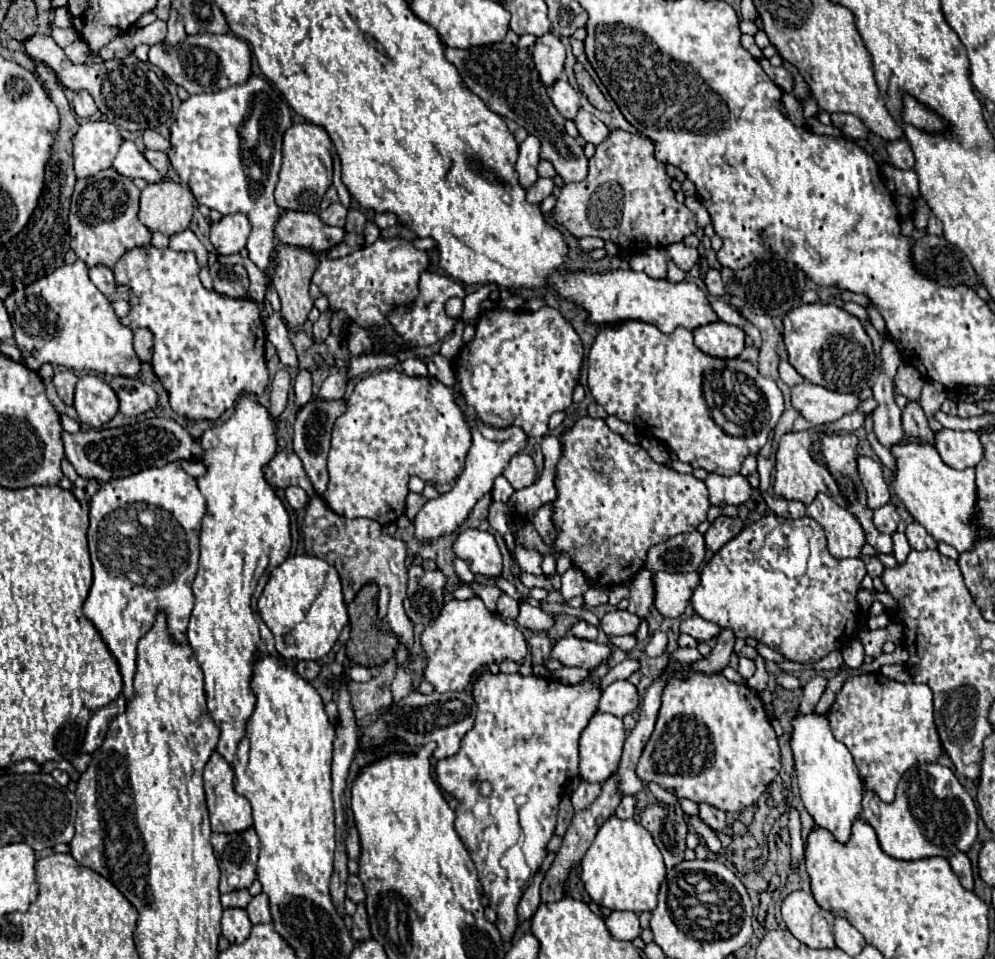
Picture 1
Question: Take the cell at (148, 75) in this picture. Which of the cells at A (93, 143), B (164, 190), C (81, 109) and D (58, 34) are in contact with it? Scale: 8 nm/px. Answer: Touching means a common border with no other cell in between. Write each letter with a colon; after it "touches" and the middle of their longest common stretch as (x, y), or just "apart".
A: touches (112, 122)
B: apart
C: touches (91, 96)
D: touches (56, 43)

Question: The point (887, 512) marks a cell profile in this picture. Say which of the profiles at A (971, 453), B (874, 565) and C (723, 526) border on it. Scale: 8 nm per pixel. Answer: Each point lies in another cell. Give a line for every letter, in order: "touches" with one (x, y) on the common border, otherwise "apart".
A: apart
B: apart
C: apart

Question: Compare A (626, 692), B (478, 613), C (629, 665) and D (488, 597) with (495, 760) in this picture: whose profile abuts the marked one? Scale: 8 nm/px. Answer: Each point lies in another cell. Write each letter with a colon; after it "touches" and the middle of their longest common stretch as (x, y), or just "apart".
A: touches (599, 700)
B: touches (477, 676)
C: touches (599, 679)
D: apart

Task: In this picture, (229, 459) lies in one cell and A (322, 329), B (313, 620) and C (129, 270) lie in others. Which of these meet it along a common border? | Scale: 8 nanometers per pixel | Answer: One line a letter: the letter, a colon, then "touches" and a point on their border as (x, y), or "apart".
A: apart
B: touches (258, 610)
C: touches (241, 395)

